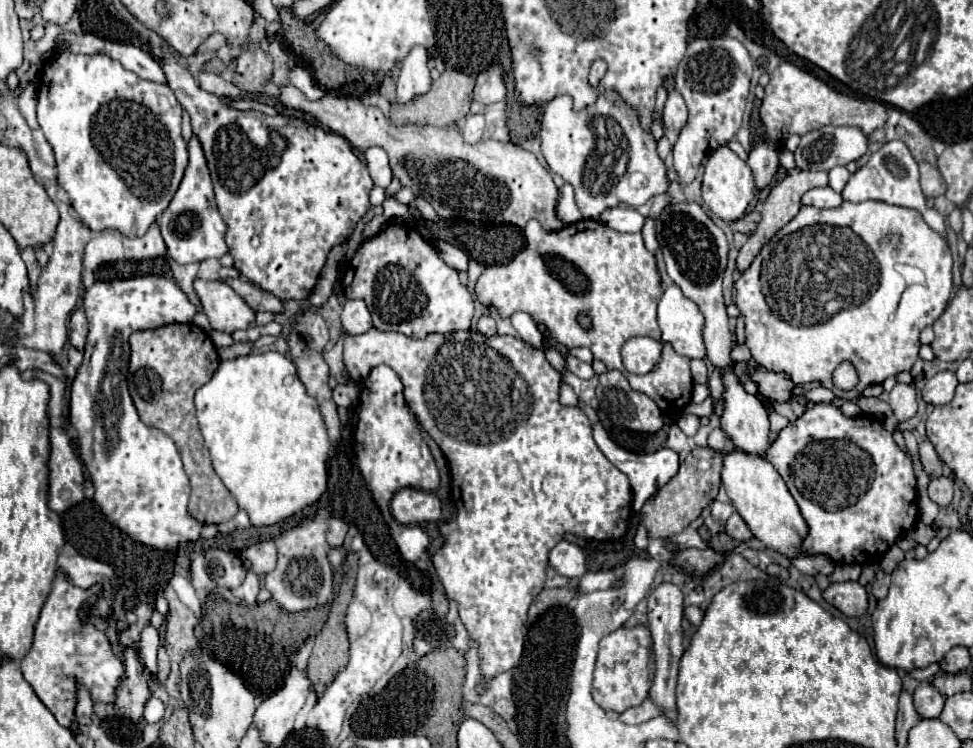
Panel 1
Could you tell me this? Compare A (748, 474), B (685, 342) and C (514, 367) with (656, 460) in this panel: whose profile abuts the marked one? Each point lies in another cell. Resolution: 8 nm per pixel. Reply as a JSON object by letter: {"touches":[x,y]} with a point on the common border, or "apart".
{"A":"apart","B":"apart","C":{"touches":[614,465]}}

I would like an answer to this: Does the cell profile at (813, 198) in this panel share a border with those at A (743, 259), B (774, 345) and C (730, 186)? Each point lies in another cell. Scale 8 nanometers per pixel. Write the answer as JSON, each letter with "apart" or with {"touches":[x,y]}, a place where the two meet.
{"A":{"touches":[809,190]},"B":{"touches":[823,208]},"C":"apart"}

